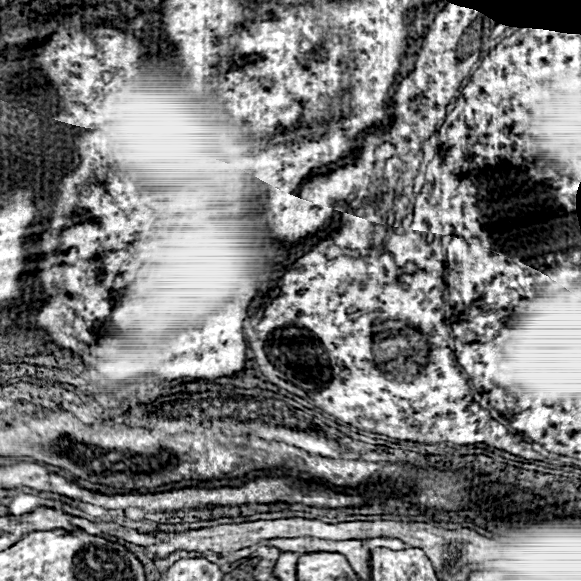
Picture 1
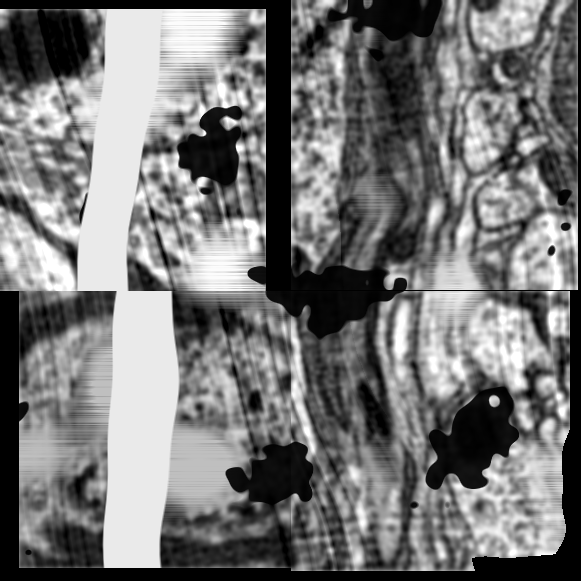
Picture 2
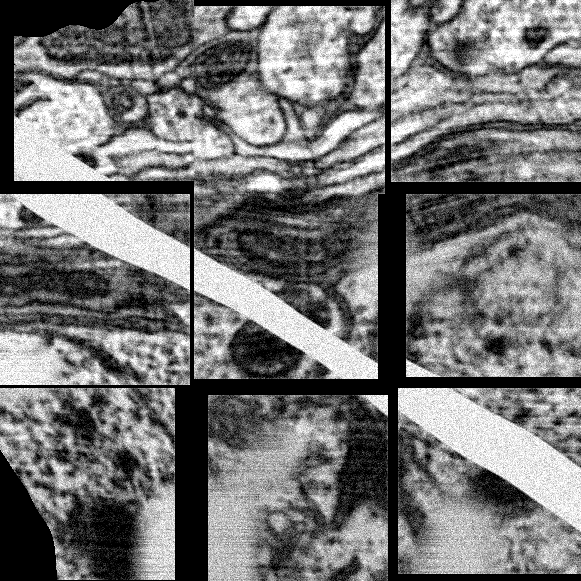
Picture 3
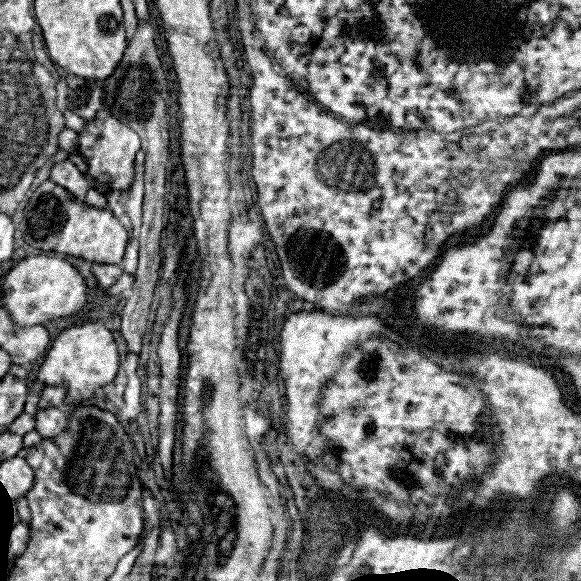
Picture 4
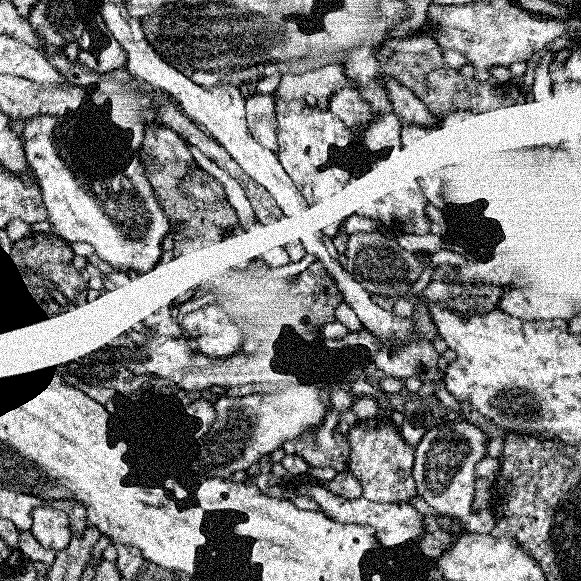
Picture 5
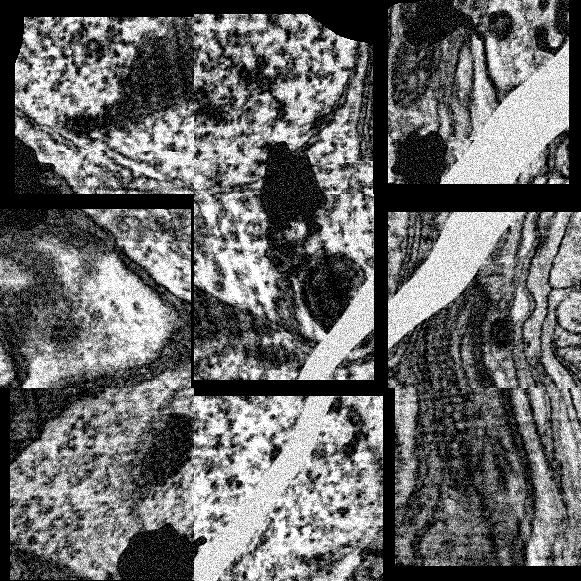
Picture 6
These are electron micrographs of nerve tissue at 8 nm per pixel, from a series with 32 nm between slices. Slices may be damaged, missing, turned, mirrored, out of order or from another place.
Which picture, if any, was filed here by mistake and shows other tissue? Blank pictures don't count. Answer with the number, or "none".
5

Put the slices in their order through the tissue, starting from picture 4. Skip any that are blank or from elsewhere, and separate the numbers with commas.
4, 1, 2, 3, 6

